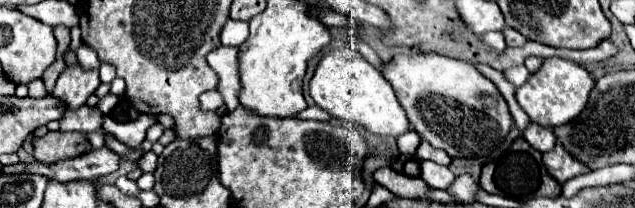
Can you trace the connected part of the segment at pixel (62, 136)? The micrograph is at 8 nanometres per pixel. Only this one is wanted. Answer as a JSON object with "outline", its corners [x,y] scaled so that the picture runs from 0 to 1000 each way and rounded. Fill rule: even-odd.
{"outline":[[[74,635],[52,673],[52,750],[58,779],[80,788],[140,731],[140,673],[131,635]]]}

